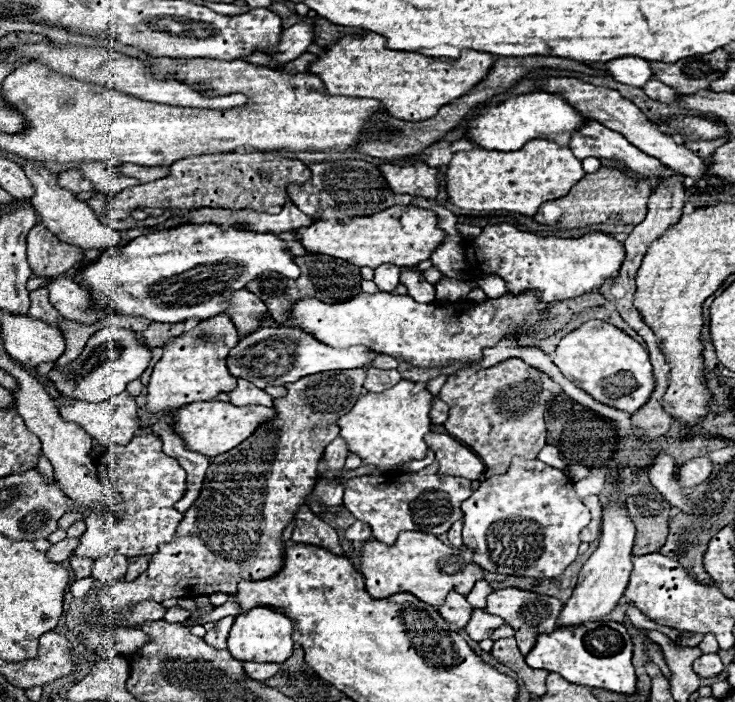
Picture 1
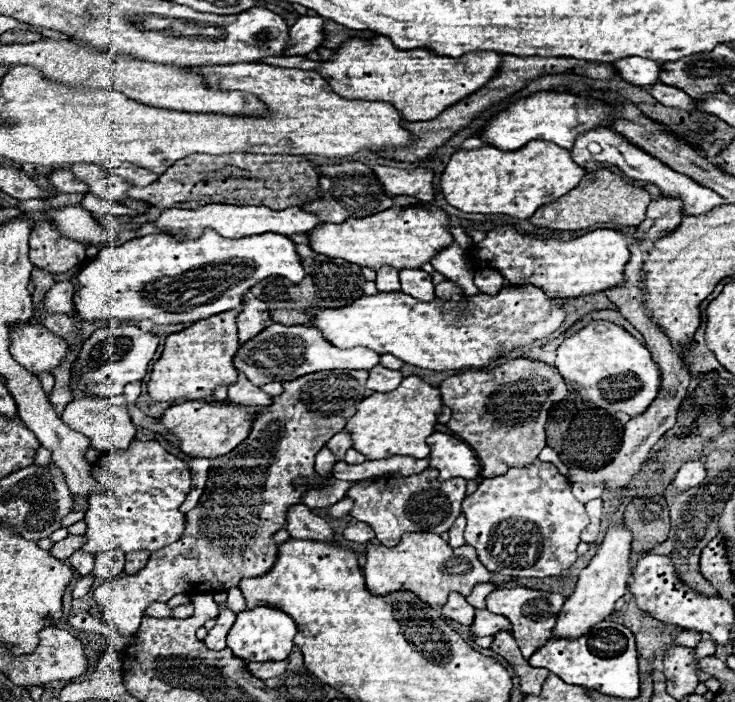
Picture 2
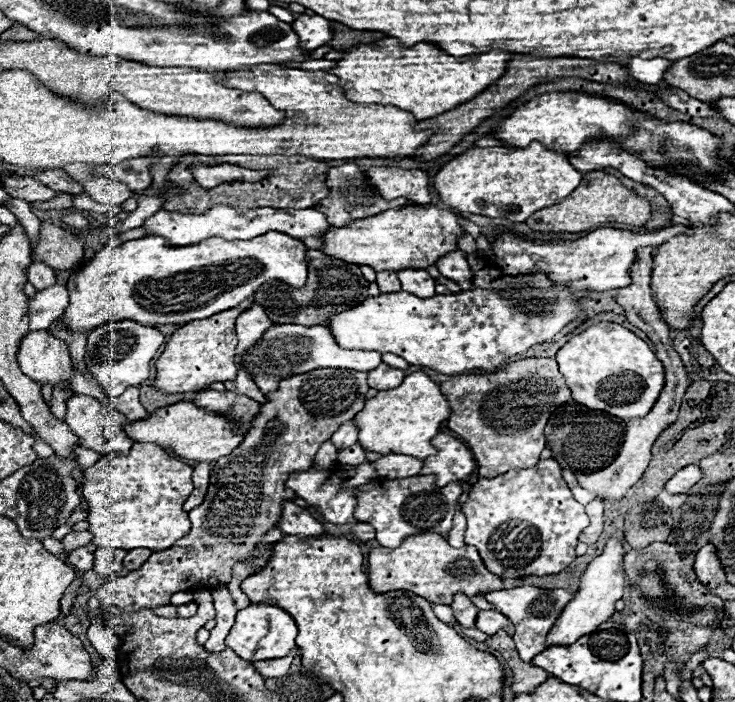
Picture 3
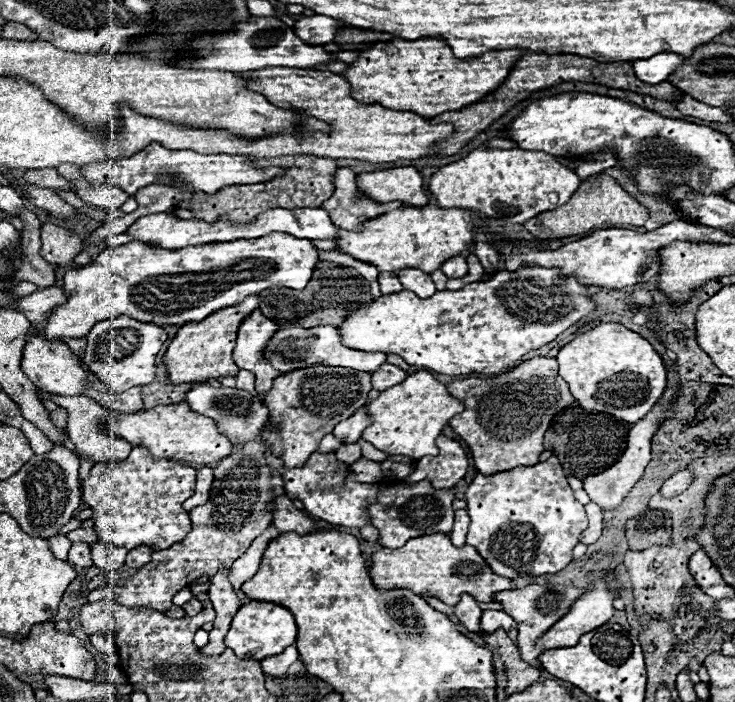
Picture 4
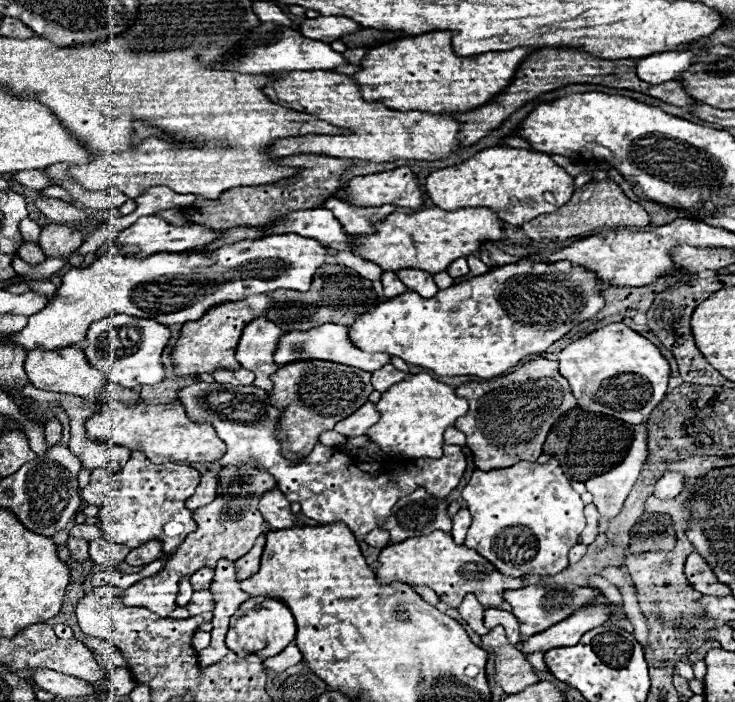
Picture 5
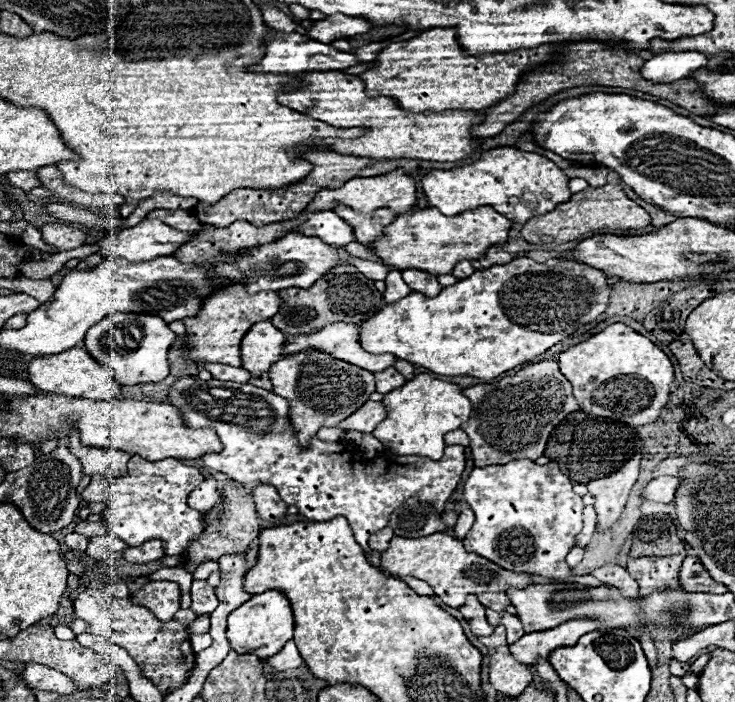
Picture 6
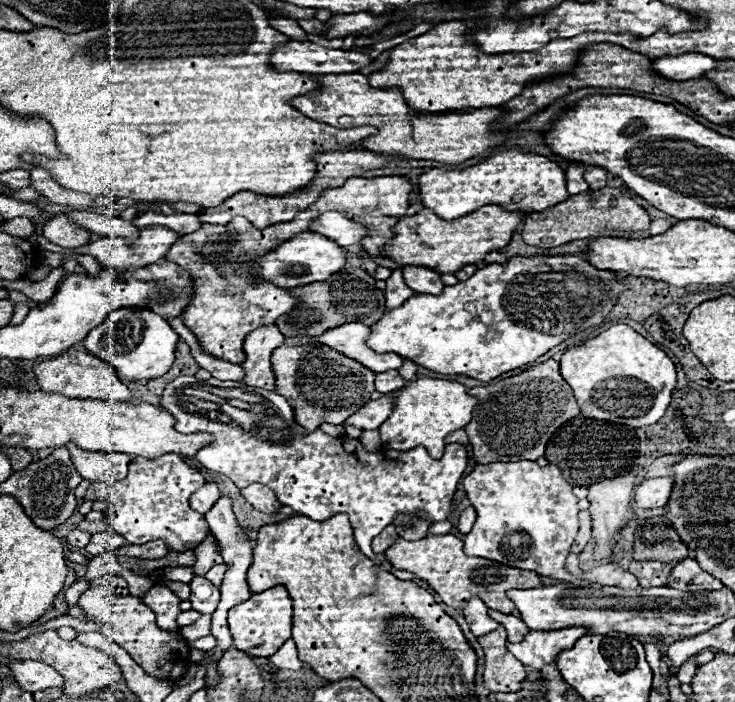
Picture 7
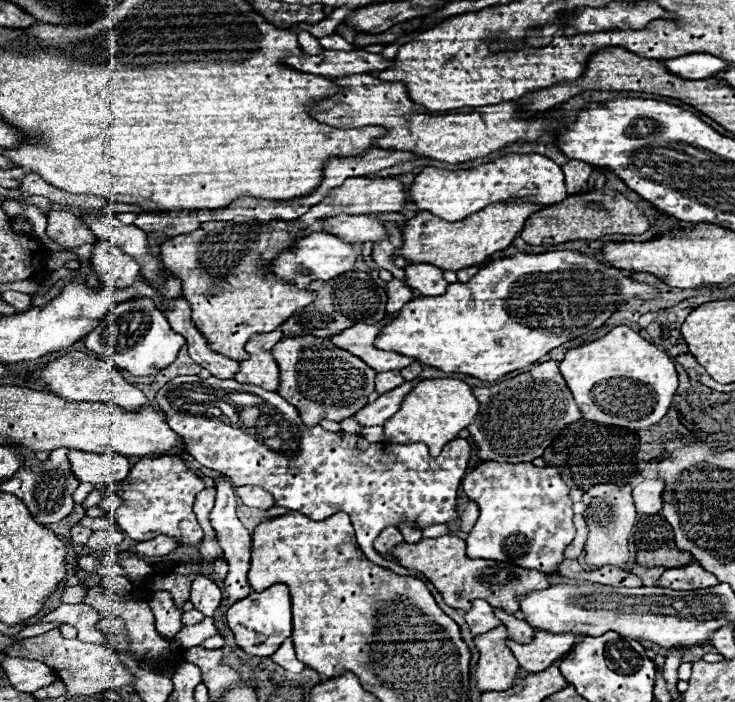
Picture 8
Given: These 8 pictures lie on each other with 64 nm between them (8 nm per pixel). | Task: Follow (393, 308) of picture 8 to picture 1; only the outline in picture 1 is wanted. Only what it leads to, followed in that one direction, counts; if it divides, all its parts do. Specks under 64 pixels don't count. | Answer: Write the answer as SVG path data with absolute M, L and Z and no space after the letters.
M382 264L374 270L374 282L380 292L392 292L400 282L398 276L400 276L400 268L392 264Z

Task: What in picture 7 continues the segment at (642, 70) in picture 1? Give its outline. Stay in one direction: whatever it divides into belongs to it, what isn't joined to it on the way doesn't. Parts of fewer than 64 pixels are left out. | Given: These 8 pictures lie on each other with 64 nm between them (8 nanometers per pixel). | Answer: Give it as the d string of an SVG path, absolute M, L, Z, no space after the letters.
M680 54L676 58L656 58L654 70L664 78L674 80L694 80L702 78L708 70L716 68L716 60L706 54Z

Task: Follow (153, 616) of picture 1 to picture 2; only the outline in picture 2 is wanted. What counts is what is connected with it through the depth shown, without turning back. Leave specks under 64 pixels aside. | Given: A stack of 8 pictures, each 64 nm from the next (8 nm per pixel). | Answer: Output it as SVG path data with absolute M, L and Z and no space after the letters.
M154 602L146 608L146 614L148 616L154 616L154 618L170 618L172 614L172 608L166 606L166 604L160 604L160 602Z

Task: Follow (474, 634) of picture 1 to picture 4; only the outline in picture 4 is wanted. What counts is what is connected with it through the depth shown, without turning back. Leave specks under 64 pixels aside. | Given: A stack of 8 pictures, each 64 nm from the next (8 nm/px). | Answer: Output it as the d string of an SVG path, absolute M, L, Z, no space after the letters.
M484 610L482 614L482 620L480 620L480 626L484 632L494 632L498 628L504 628L508 632L508 636L516 642L516 636L518 636L518 626L514 622L512 616L508 616L506 612L502 610Z

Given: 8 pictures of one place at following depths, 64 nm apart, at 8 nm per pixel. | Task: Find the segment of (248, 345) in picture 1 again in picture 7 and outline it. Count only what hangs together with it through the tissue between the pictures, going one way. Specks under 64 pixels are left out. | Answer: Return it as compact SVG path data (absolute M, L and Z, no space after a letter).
M342 324L334 330L326 330L322 336L314 338L318 342L328 344L336 352L342 352L344 356L364 364L372 372L384 372L384 370L398 370L404 364L404 358L398 354L376 354L372 348L366 346L366 338L370 336L370 328L364 324Z

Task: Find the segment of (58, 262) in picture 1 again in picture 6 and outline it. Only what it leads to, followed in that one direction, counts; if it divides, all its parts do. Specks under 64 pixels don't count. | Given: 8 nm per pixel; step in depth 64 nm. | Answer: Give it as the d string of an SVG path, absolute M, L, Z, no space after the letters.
M62 222L46 224L40 228L40 232L42 232L44 242L56 246L60 252L74 250L74 248L80 248L82 244L86 244L86 232L82 232L74 226L62 224Z

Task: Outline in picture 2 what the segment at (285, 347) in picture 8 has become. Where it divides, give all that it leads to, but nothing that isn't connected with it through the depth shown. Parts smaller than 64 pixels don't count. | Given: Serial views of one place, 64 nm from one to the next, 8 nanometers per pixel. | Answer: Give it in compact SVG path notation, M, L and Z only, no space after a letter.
M320 370L306 374L292 382L284 382L284 392L272 398L270 406L264 406L250 430L250 436L236 446L232 452L212 460L204 494L196 508L186 512L186 530L178 542L150 554L148 564L134 576L116 578L104 582L94 590L94 600L102 608L104 620L118 628L122 636L136 632L138 620L144 614L144 606L150 602L168 602L174 594L202 594L202 592L226 592L236 586L242 578L254 578L266 574L276 562L278 544L272 538L274 532L284 528L286 512L292 504L298 504L304 496L306 486L294 486L294 478L314 476L314 456L326 442L338 434L348 416L356 412L356 406L364 400L368 372L366 370Z

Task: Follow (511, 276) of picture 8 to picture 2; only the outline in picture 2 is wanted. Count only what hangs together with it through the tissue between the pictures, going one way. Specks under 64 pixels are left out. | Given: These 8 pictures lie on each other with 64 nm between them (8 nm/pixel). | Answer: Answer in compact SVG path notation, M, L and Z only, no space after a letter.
M506 284L494 296L480 292L460 300L434 298L420 302L404 292L378 292L344 308L308 306L308 312L312 314L310 326L320 328L336 348L364 346L378 354L394 354L418 368L448 372L490 368L510 352L548 338L566 320L562 304L532 284Z

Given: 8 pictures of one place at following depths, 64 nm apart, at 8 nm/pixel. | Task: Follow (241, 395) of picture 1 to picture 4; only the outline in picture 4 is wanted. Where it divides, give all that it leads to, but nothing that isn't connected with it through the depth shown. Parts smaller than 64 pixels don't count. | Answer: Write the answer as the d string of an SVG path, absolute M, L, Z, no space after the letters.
M240 370L236 376L218 378L218 382L222 386L232 386L232 388L240 388L240 390L248 390L248 392L256 394L256 390L254 390L254 374L248 372L248 370Z

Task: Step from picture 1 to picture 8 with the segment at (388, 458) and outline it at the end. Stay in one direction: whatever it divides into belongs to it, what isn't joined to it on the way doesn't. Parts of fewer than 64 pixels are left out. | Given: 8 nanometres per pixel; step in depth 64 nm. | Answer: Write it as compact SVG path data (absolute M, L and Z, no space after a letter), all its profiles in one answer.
M440 378L425 379L404 398L400 410L384 424L384 442L388 444L414 444L414 442L424 442L430 448L432 456L438 456L440 450L444 448L444 444L448 444L450 440L454 440L458 436L460 430L468 428L478 414L478 400L472 396L472 388L462 382L462 380Z

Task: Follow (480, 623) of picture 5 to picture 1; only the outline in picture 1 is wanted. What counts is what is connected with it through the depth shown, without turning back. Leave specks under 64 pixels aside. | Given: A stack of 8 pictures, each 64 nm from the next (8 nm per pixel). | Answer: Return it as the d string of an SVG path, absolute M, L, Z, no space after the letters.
M450 592L446 596L446 602L438 606L438 612L446 622L454 622L458 628L464 628L468 624L468 618L472 616L472 606L466 602L462 594Z

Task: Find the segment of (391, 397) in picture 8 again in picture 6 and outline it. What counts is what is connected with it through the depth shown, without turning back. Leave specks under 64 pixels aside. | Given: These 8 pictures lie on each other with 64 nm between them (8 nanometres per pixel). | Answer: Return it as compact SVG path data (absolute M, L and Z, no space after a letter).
M368 400L356 414L348 416L344 422L338 424L342 430L358 430L358 432L372 432L376 424L380 424L386 418L386 408L382 402Z

